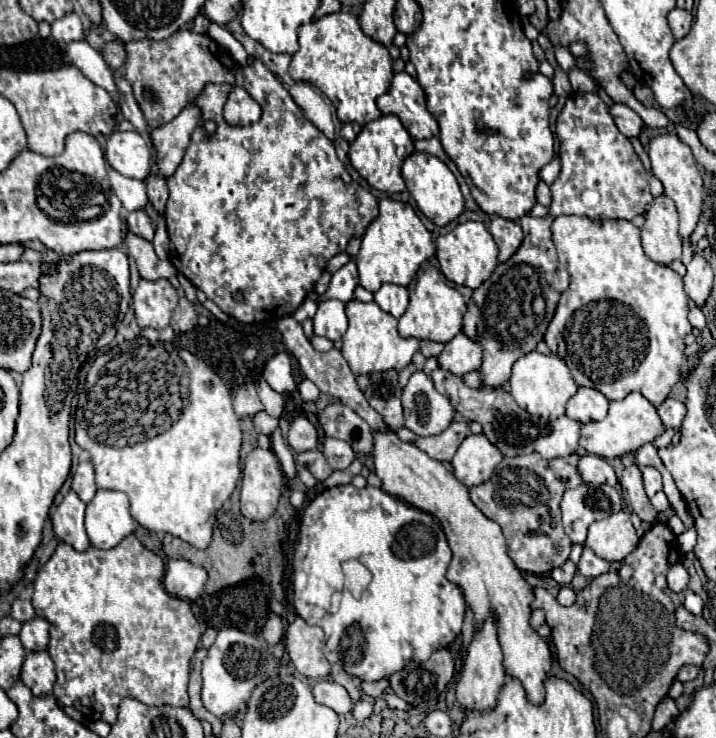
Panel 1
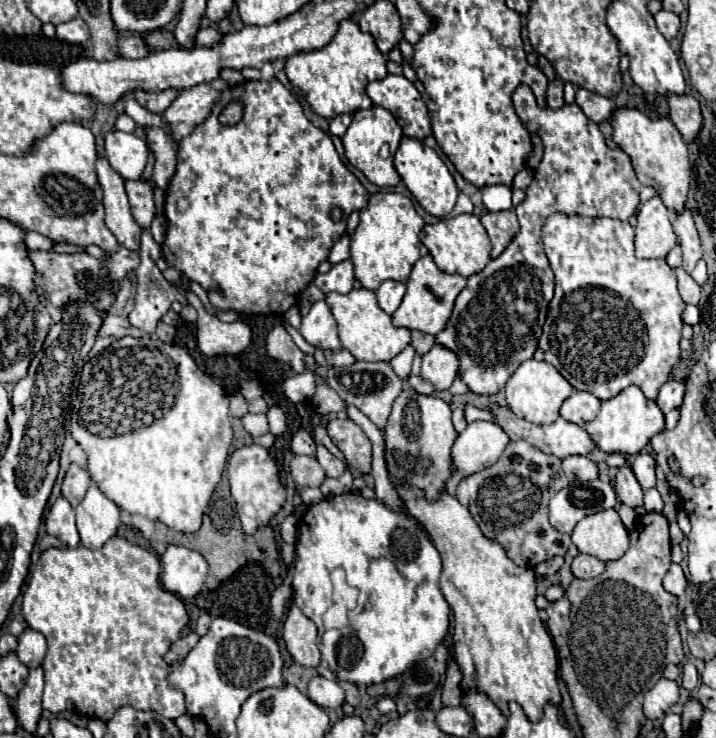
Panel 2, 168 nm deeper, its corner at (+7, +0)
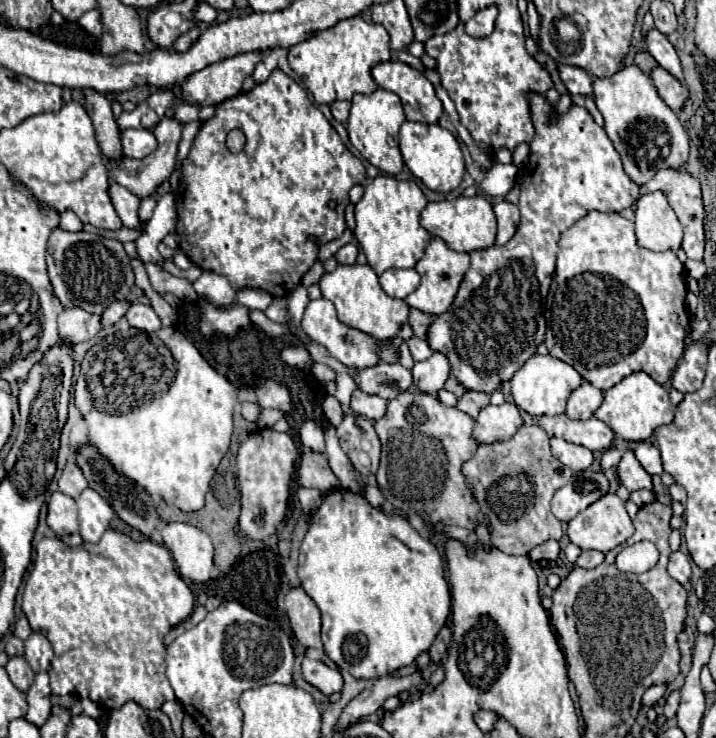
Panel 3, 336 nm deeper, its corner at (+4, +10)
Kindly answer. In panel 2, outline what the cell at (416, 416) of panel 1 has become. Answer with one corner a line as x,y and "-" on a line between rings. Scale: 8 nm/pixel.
403,388
393,402
393,412
385,426
385,458
391,480
423,488
429,502
433,502
451,474
451,446
455,438
457,432
451,424
451,408
447,402

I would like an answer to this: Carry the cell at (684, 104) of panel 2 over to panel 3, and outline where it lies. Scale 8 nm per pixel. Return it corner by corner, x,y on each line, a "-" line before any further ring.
660,66
652,68
650,78
652,78
652,82
654,82
660,98
662,98
674,112
678,112
678,110
684,106
686,98
688,98
688,92
686,92
684,84
680,84
674,76
668,76
668,72
666,72
664,68
660,68

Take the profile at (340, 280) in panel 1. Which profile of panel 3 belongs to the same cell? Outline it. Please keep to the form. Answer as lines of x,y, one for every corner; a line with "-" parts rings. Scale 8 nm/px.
354,242
342,246
342,248
336,252
336,260
338,260
340,264
354,264
356,258
358,258
358,246
356,246

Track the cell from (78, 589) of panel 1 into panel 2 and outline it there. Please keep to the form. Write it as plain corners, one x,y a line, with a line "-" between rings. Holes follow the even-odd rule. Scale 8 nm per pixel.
113,536
99,550
89,550
85,546
47,548
41,554
23,594
23,616
29,628
47,638
49,646
43,660
43,710
49,710
51,714
77,710
87,718
99,718
103,722
109,722
109,718
121,706
153,710
169,720
177,720
187,712
185,694
181,694
181,690
173,688
169,682
171,664
165,662
165,654
183,636
189,616
179,596
169,594
159,584
159,572
161,564
153,552
119,536
-
105,702
115,710
105,710

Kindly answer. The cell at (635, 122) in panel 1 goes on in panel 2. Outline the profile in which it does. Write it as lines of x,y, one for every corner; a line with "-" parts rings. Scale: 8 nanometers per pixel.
577,88
577,100
575,102
581,106
585,116
589,120
593,120
595,124
599,124
603,120
611,120
613,112
615,112
615,102
611,98
599,96
599,94
589,92
585,88

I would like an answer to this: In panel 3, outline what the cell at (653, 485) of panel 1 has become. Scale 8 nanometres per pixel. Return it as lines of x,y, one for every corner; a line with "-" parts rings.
644,440
638,444
638,448
634,450
638,462
642,464
642,468
648,474
662,474
662,460
660,460
660,450
650,442

